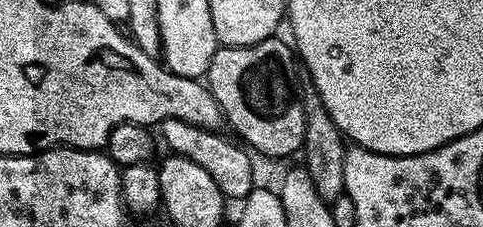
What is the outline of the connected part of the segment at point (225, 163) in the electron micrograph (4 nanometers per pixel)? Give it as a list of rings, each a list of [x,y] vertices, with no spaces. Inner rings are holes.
[[[164,119],[159,124],[159,135],[160,131],[162,137],[165,138],[166,145],[169,146],[168,150],[174,155],[187,157],[191,161],[195,161],[195,165],[201,166],[214,179],[215,185],[219,185],[226,200],[243,201],[253,191],[255,186],[255,180],[253,180],[254,156],[240,142],[234,141],[232,138],[230,138],[231,140],[224,139],[221,131],[208,131],[199,125],[191,125],[187,121],[178,119]]]

